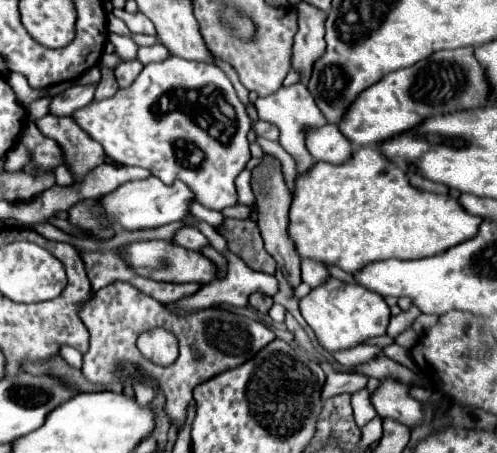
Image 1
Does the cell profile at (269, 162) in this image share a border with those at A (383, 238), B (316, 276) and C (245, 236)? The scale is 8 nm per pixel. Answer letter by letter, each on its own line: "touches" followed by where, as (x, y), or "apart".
A: touches (288, 232)
B: touches (300, 269)
C: touches (262, 239)

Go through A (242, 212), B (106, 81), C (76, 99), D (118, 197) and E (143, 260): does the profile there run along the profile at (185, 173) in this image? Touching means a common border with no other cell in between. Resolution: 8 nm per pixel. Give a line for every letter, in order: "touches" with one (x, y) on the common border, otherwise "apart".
A: touches (229, 206)
B: touches (107, 97)
C: touches (81, 107)
D: touches (176, 180)
E: apart

